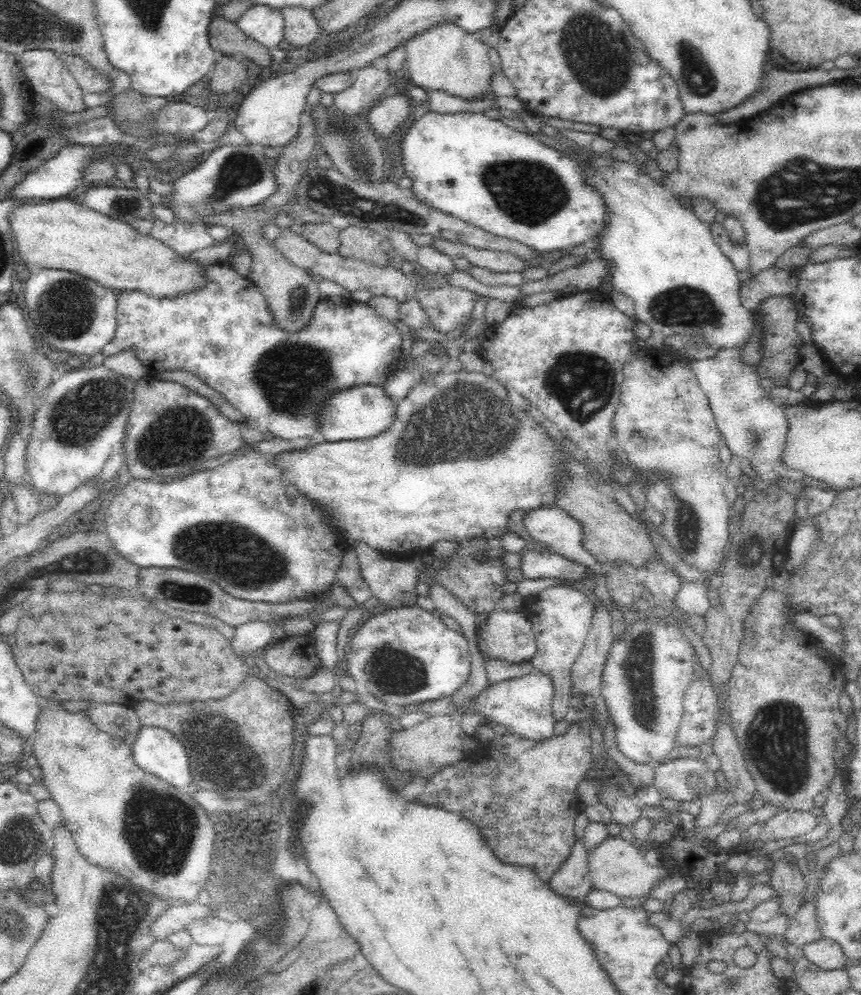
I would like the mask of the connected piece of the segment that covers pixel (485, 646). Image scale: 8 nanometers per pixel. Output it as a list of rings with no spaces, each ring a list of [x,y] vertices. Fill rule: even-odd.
[[[498,607],[490,612],[488,619],[477,628],[477,646],[486,658],[520,663],[530,660],[536,654],[536,636],[532,633],[532,625],[523,611],[505,611]]]

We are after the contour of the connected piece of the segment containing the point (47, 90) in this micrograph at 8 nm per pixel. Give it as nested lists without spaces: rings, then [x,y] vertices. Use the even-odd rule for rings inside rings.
[[[48,49],[27,50],[21,54],[19,64],[35,94],[40,94],[66,113],[86,110],[86,95],[56,52]]]

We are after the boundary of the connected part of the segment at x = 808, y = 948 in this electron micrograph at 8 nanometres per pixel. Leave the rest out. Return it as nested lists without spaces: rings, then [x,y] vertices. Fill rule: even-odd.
[[[820,938],[800,948],[801,954],[824,970],[842,969],[845,966],[845,952],[842,952],[839,944],[829,938]]]

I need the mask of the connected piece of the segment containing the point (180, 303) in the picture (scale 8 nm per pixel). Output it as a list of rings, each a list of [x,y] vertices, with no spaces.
[[[227,262],[213,263],[205,266],[205,285],[195,291],[180,293],[175,297],[154,298],[148,294],[140,293],[138,290],[125,290],[117,293],[117,327],[114,336],[104,345],[101,353],[109,357],[126,349],[132,349],[136,357],[142,362],[142,365],[148,370],[186,370],[196,374],[200,380],[203,380],[210,388],[219,392],[236,410],[239,410],[243,416],[243,424],[255,428],[262,433],[272,432],[274,439],[296,440],[296,438],[310,438],[318,431],[316,425],[316,416],[322,406],[322,402],[334,394],[336,390],[344,390],[350,386],[358,384],[382,385],[386,379],[398,370],[401,364],[402,354],[402,333],[395,327],[394,322],[384,319],[374,311],[368,303],[359,303],[354,299],[348,299],[345,304],[337,305],[329,300],[321,299],[315,304],[311,321],[306,323],[300,330],[290,333],[284,331],[274,323],[274,317],[268,310],[268,305],[264,300],[261,290],[251,281],[249,277],[238,274]]]

